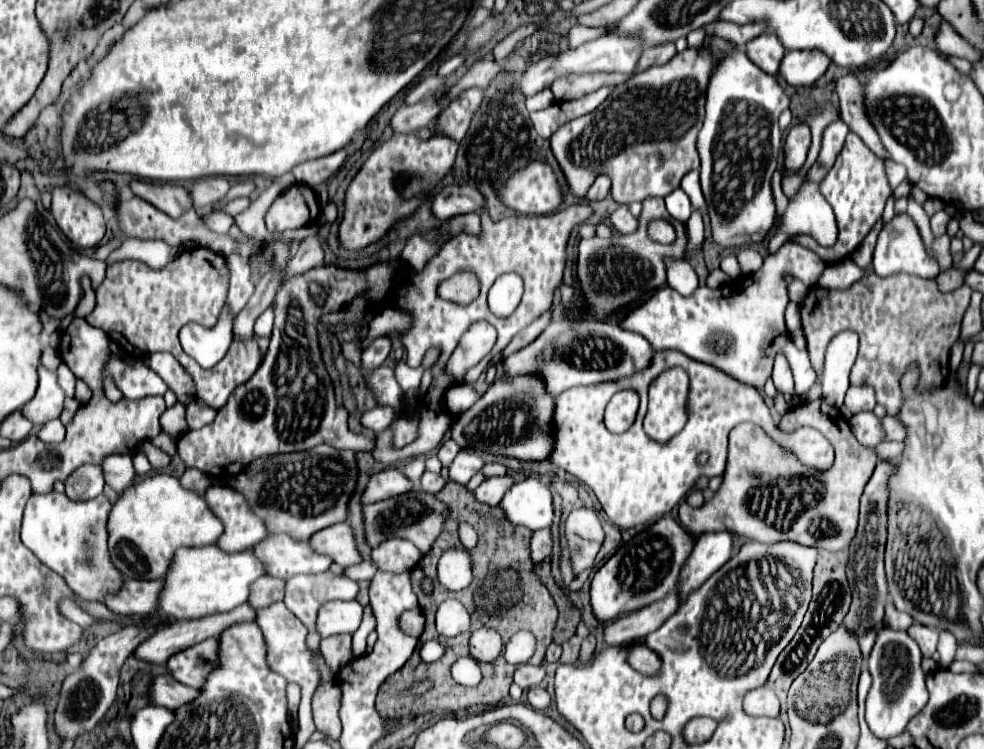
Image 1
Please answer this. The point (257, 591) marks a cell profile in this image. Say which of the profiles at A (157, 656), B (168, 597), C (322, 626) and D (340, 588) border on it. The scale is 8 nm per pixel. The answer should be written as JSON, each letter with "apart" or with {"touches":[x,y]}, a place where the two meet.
{"A":{"touches":[250,606]},"B":{"touches":[250,587]},"C":"apart","D":{"touches":[284,589]}}

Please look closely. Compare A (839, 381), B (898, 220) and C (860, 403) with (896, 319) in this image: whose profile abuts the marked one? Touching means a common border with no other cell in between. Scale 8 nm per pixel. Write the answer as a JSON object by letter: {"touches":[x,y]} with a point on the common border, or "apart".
{"A":{"touches":[856,354]},"B":{"touches":[905,272]},"C":{"touches":[869,386]}}

